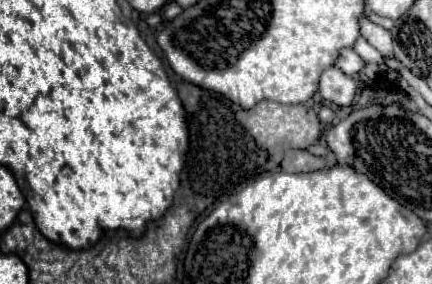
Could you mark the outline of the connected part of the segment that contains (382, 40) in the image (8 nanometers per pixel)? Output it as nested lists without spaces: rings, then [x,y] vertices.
[[[364,19],[364,23],[362,23],[362,37],[364,37],[372,47],[376,47],[382,57],[394,59],[390,31],[386,31],[386,29],[374,25],[370,19]]]

